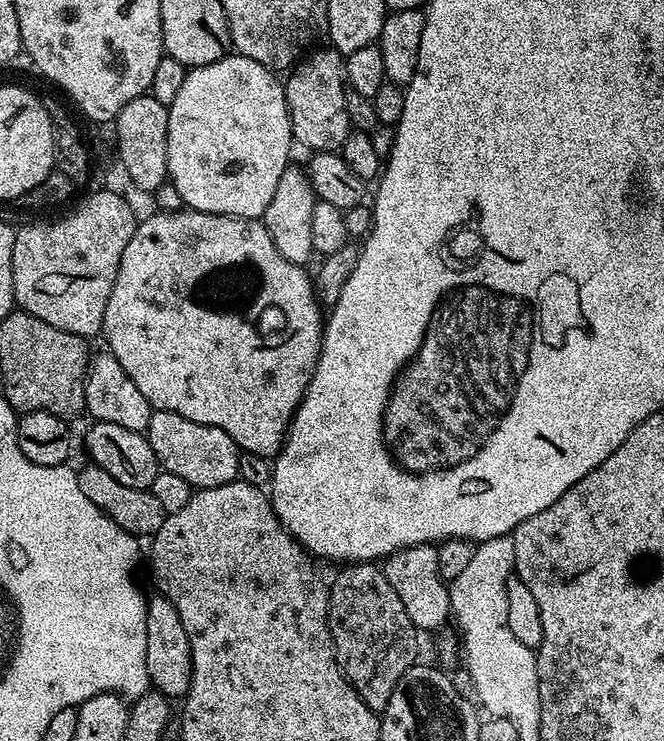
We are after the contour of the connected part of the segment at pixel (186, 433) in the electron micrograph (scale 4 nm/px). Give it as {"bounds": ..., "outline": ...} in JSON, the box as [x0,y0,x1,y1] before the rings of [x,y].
{"bounds":[146,411,241,489],"outline":[[[153,411],[146,435],[161,469],[178,474],[178,478],[186,478],[193,489],[222,486],[240,475],[238,462],[241,450],[234,438],[230,438],[226,430],[218,430],[218,426],[190,422],[190,418],[182,418],[182,414]]]}

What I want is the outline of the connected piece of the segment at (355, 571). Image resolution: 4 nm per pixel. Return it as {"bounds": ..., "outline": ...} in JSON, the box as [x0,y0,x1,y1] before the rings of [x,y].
{"bounds":[328,562,418,714],"outline":[[[361,562],[341,567],[341,572],[333,578],[328,588],[328,629],[332,635],[332,646],[336,649],[336,661],[340,664],[344,676],[354,686],[358,698],[370,706],[377,714],[383,713],[390,702],[390,694],[394,694],[394,686],[417,663],[416,636],[418,629],[410,622],[410,614],[406,614],[406,606],[398,599],[394,586],[386,578],[383,567],[372,562]]]}

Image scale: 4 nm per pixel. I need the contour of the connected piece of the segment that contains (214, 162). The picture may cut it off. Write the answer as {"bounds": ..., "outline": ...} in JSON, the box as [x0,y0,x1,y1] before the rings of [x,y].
{"bounds":[166,54,292,220],"outline":[[[239,54],[221,56],[218,62],[203,64],[197,68],[188,68],[184,74],[182,90],[174,97],[174,102],[168,105],[168,137],[166,138],[166,158],[168,159],[168,180],[172,182],[181,195],[183,203],[196,212],[209,212],[219,216],[237,216],[247,220],[255,220],[263,217],[266,206],[270,206],[270,198],[274,198],[274,190],[278,190],[278,181],[282,174],[290,166],[288,160],[292,156],[291,116],[287,110],[287,102],[284,97],[284,84],[281,77],[278,78],[273,69],[262,66],[262,62],[254,62],[254,58],[246,58]]]}

